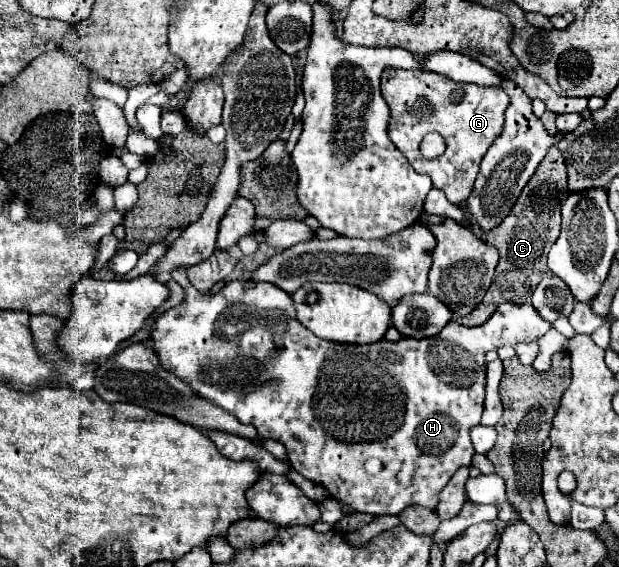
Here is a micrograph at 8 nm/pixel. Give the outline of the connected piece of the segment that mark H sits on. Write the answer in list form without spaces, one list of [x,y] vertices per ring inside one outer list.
[[[237,279],[225,283],[225,287],[215,293],[215,295],[201,295],[197,289],[187,285],[185,299],[183,303],[171,307],[169,311],[161,313],[157,321],[151,327],[149,341],[153,343],[153,349],[159,357],[159,363],[163,369],[173,373],[177,379],[185,381],[197,395],[203,399],[223,407],[227,413],[237,417],[245,425],[253,425],[259,431],[259,437],[263,439],[275,439],[281,441],[287,449],[287,459],[291,461],[291,467],[297,469],[297,473],[305,475],[307,479],[315,481],[317,485],[323,485],[333,497],[345,501],[341,503],[341,511],[345,515],[353,515],[355,509],[361,513],[371,513],[371,515],[399,515],[403,509],[419,505],[427,509],[435,509],[439,503],[439,493],[443,487],[449,483],[449,479],[455,475],[459,467],[469,467],[471,457],[475,453],[469,431],[479,425],[481,413],[483,413],[483,403],[485,403],[485,353],[491,349],[499,349],[501,345],[517,345],[517,343],[531,343],[537,341],[541,335],[547,333],[551,325],[531,307],[531,303],[525,305],[515,305],[515,303],[501,303],[493,317],[485,321],[479,327],[465,327],[459,325],[457,321],[449,321],[443,331],[431,339],[399,339],[399,341],[387,341],[381,339],[379,343],[373,345],[343,345],[343,343],[331,343],[325,339],[317,339],[307,327],[303,327],[295,319],[295,309],[291,307],[291,295],[279,289],[273,283],[265,281],[251,281],[251,279]]]

